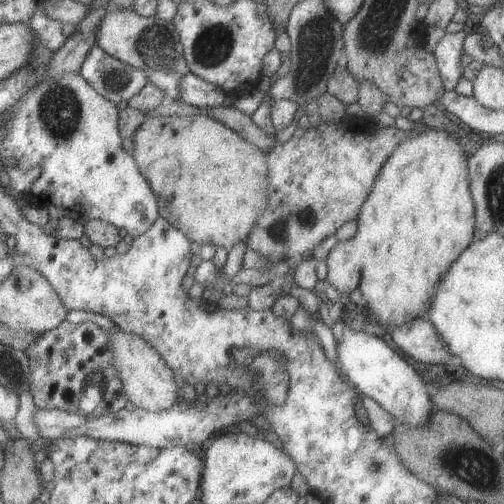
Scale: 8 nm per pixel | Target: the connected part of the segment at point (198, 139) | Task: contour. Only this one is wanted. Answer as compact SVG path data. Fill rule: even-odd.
M205 112L194 117L147 117L135 130L132 143L132 154L138 163L139 174L143 175L156 196L159 217L180 230L190 243L213 244L216 249L223 247L226 250L237 244L246 244L255 220L267 206L267 166L264 151Z

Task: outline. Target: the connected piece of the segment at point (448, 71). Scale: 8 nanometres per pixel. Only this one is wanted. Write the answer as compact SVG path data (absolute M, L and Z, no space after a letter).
M445 31L441 40L433 48L432 53L445 91L453 91L461 78L462 68L459 60L463 55L463 38L465 38L463 31L453 34Z

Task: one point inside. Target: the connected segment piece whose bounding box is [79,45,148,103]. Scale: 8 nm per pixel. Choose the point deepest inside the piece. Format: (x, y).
(113, 79)

